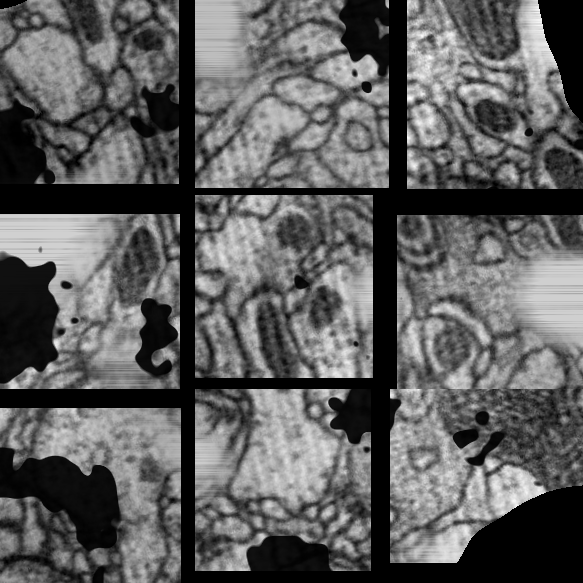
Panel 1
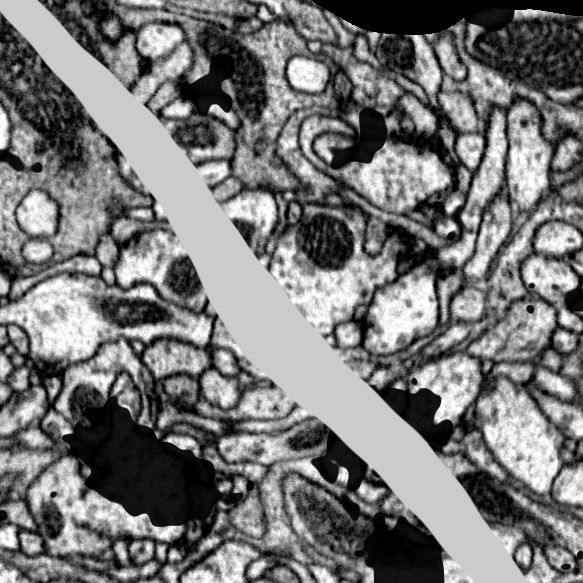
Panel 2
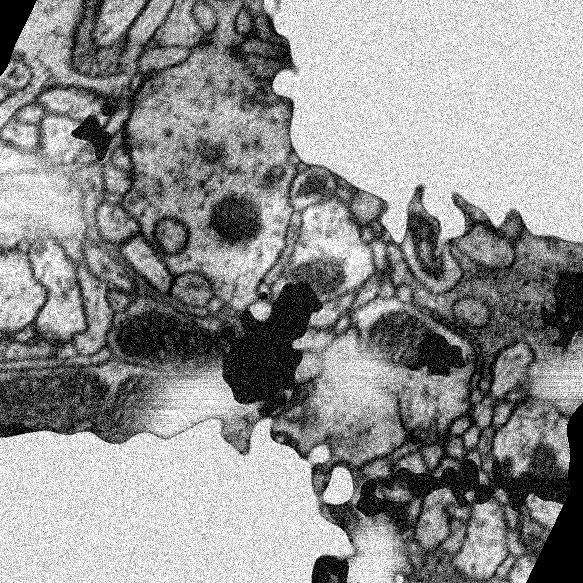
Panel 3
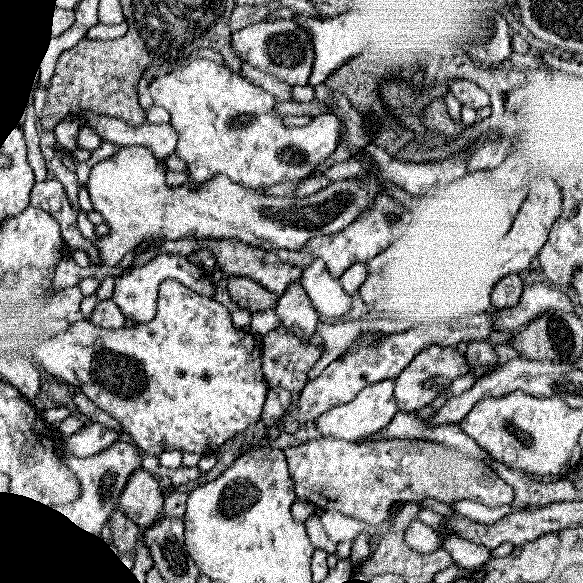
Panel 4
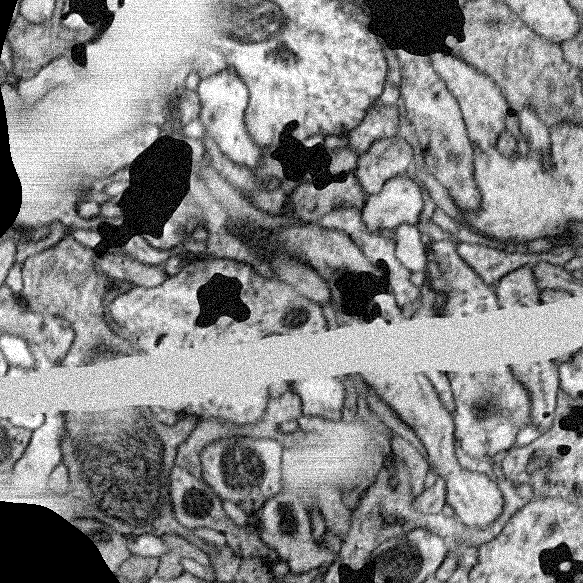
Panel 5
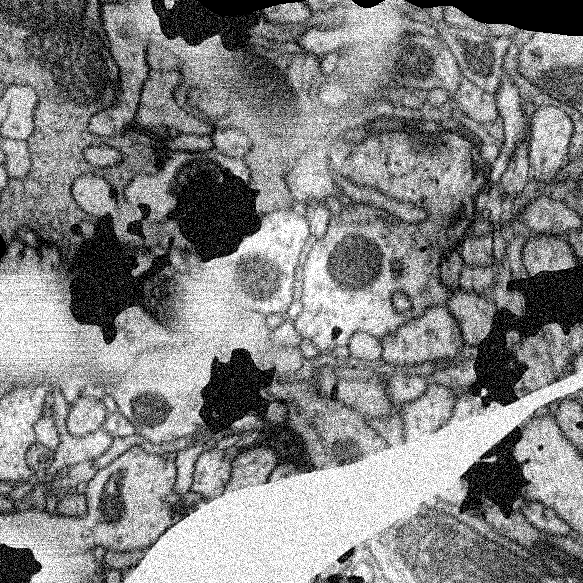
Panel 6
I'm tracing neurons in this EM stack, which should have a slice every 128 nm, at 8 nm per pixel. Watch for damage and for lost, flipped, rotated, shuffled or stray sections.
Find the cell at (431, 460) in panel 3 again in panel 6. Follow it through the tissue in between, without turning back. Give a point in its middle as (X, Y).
(93, 390)

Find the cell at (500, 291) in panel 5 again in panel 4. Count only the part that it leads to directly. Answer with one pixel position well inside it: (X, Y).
(544, 199)

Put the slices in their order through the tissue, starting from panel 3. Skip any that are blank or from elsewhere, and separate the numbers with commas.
3, 6, 2, 1, 4, 5

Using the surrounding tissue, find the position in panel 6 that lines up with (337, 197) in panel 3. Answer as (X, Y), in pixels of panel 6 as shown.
(278, 199)

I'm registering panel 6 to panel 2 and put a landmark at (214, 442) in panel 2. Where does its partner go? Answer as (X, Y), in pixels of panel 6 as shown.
(281, 424)

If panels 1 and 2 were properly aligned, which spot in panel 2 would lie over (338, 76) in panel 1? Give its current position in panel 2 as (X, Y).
(475, 187)

